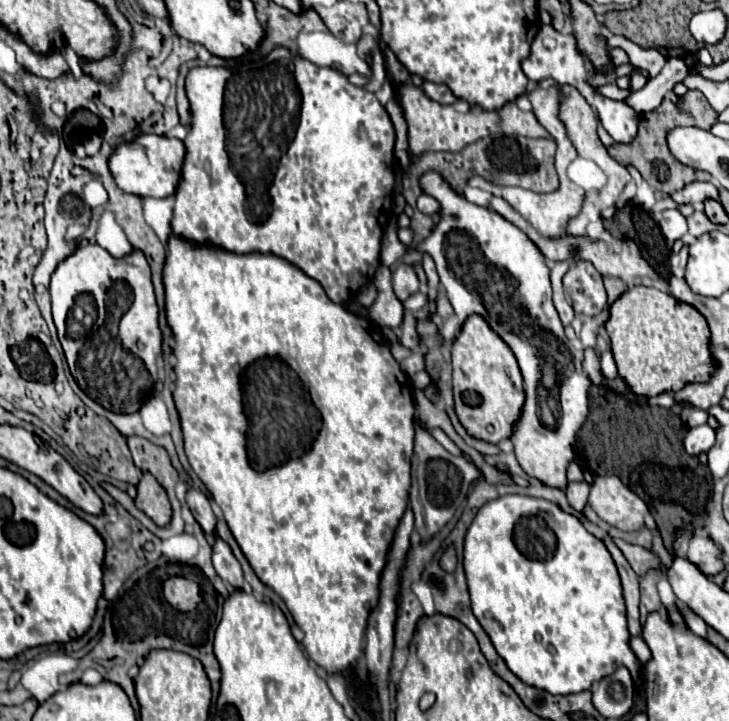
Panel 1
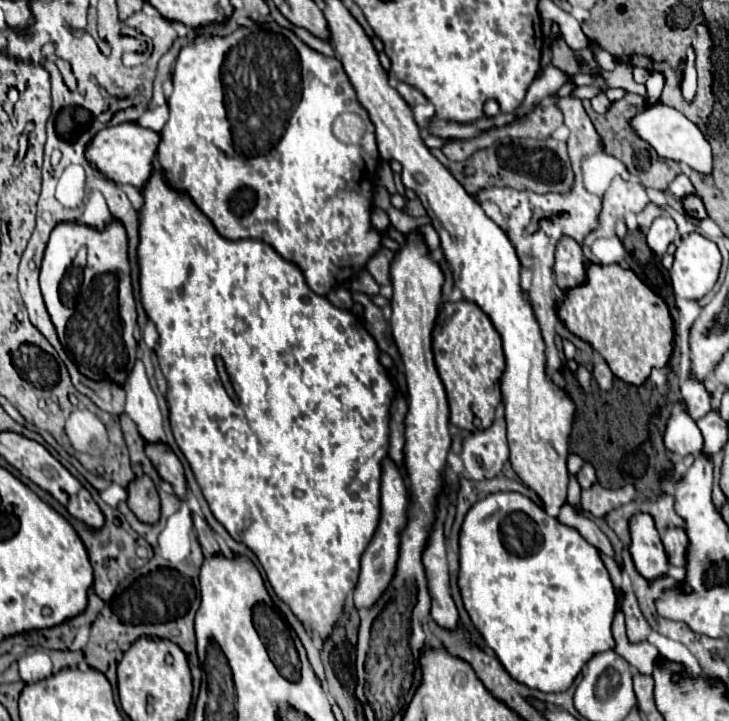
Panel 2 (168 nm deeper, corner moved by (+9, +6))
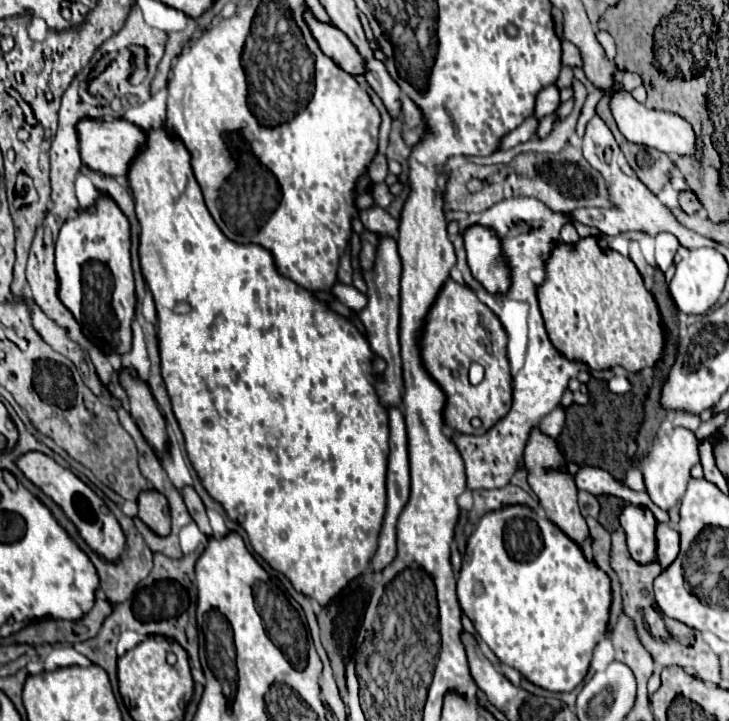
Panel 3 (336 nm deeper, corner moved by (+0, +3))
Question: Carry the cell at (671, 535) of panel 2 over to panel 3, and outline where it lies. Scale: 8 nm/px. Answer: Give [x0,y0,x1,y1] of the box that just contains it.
[656,523,680,569]

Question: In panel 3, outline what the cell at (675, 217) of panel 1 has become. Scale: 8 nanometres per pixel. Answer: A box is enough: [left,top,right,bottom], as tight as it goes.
[654,233,680,271]

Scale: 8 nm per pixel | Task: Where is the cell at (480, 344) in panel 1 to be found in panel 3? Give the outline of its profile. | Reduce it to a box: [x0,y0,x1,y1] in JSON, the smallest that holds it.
[420,279,512,435]

